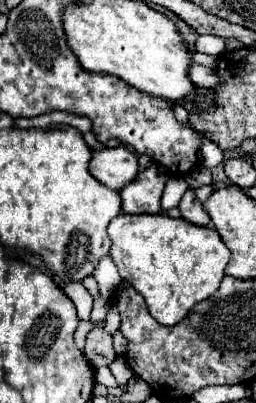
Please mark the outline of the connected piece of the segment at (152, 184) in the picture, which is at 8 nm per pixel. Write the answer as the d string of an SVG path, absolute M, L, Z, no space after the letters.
M152 165L136 175L136 179L120 189L124 213L160 213L160 199L166 185L166 171Z

